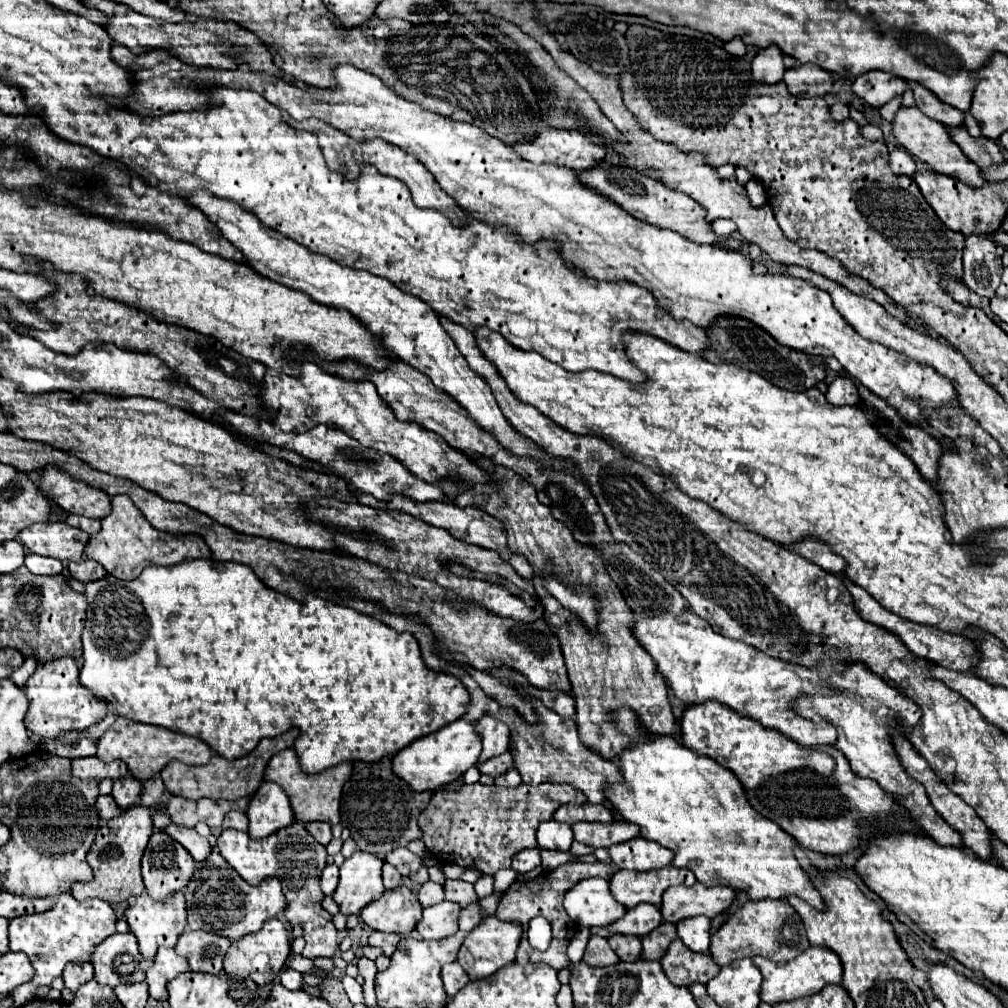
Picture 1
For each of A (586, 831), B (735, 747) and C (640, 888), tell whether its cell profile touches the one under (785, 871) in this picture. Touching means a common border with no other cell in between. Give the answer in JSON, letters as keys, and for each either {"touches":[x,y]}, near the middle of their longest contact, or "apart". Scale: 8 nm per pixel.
{"A":{"touches":[635,824]},"B":{"touches":[743,789]},"C":{"touches":[686,868]}}

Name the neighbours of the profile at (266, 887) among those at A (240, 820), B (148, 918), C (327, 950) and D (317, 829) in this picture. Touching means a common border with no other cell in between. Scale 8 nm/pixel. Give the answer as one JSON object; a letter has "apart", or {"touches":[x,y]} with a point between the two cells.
{"A":"apart","B":{"touches":[186,909]},"C":{"touches":[252,884]},"D":"apart"}

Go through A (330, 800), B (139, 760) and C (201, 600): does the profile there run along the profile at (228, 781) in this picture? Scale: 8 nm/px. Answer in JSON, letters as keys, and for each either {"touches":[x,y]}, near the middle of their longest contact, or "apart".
{"A":{"touches":[272,758]},"B":{"touches":[185,763]},"C":{"touches":[259,741]}}

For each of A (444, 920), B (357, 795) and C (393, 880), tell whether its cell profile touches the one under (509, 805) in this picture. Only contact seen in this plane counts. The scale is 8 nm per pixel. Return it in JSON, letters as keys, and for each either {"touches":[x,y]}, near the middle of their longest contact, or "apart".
{"A":"apart","B":{"touches":[418,816]},"C":"apart"}

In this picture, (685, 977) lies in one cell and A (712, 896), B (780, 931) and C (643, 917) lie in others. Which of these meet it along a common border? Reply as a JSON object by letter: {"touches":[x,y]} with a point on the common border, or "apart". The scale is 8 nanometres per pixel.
{"A":"apart","B":{"touches":[713,960]},"C":"apart"}

